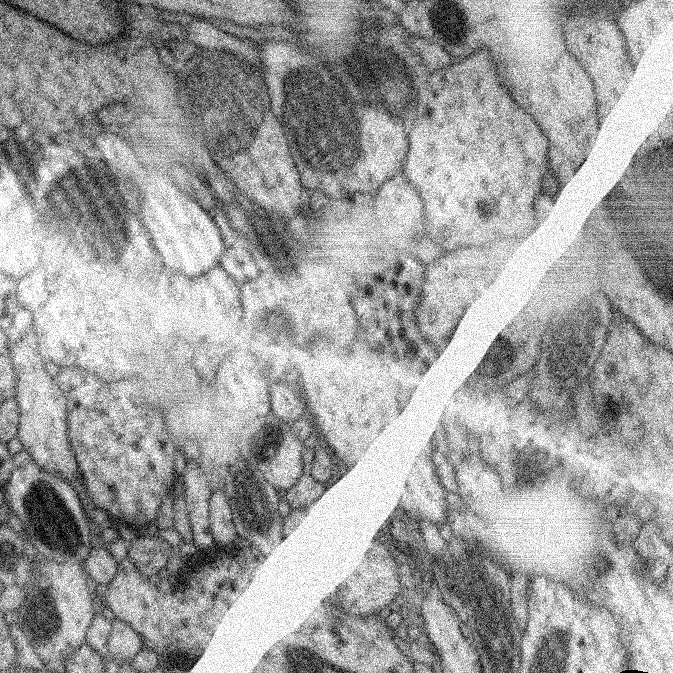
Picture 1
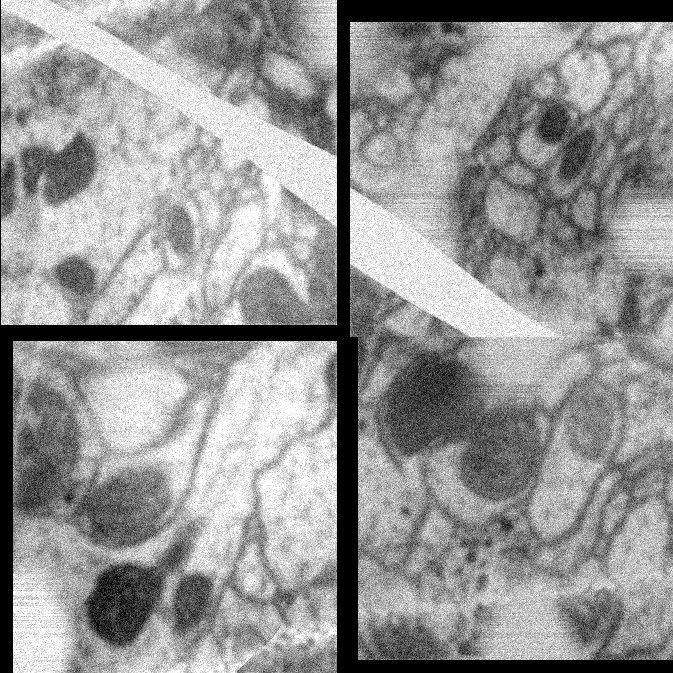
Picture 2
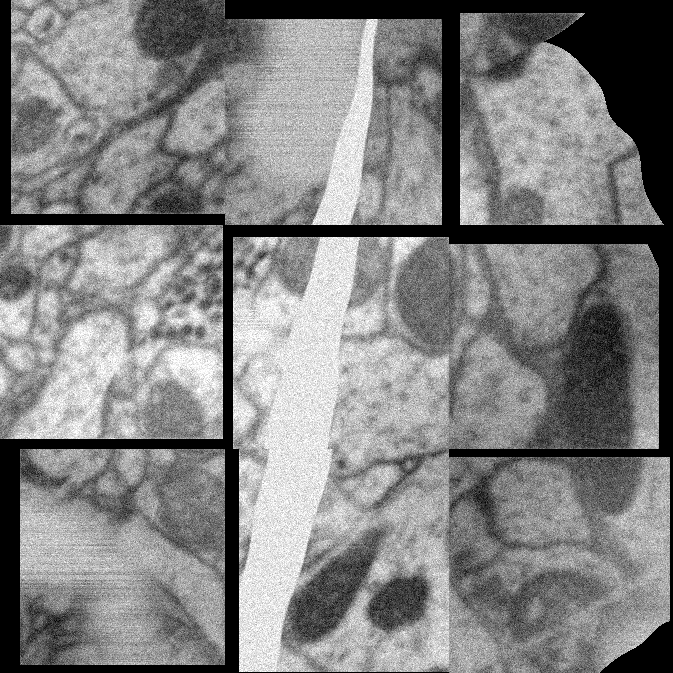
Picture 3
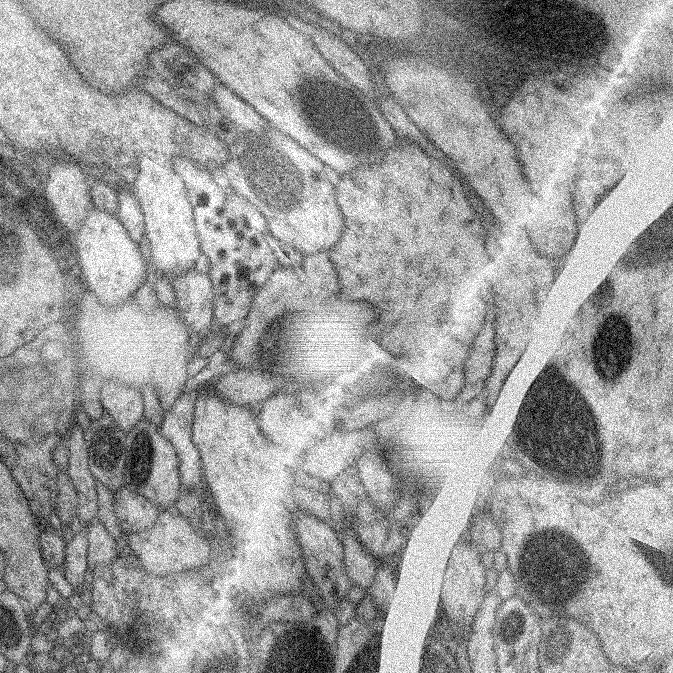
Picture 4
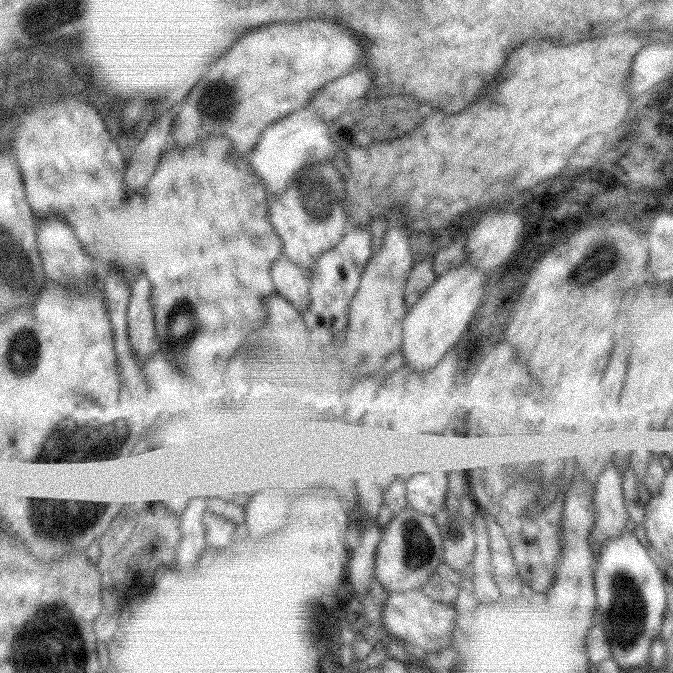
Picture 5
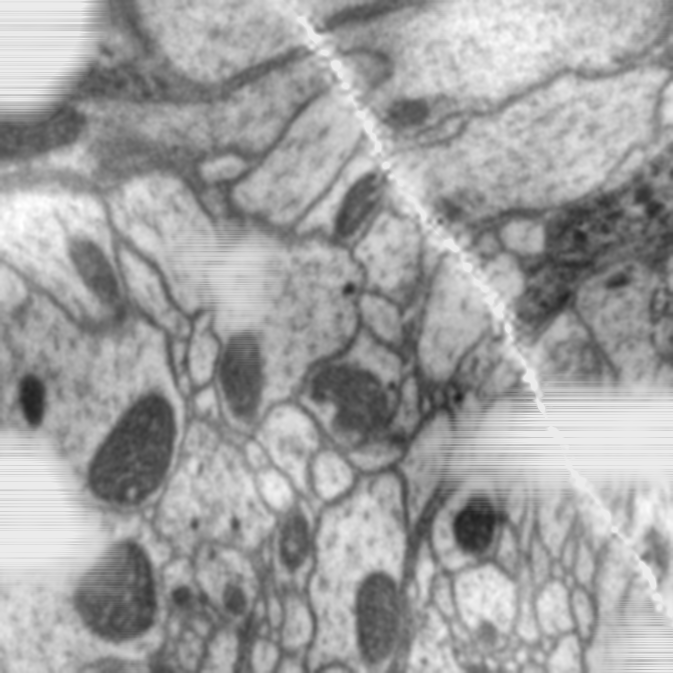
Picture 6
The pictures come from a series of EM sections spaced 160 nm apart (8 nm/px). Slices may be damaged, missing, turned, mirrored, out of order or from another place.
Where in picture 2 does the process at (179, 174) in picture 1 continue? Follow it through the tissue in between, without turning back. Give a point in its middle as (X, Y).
(617, 509)

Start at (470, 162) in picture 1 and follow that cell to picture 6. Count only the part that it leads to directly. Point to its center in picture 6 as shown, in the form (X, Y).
(282, 303)

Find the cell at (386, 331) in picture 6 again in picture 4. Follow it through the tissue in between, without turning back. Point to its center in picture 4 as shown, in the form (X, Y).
(316, 268)

